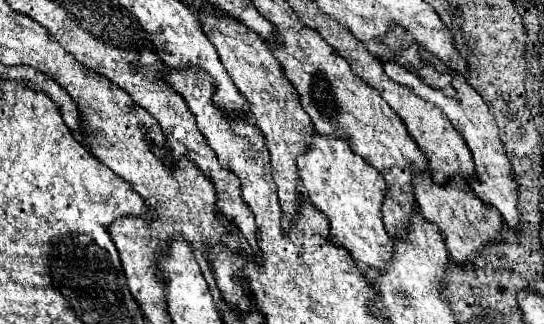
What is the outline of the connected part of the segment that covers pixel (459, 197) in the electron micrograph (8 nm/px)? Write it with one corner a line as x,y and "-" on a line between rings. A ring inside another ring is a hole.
423,173
421,177
413,179
413,185
421,215
439,227
445,245
459,267
465,267
465,263
469,263
469,259
473,259
481,251
481,247
485,247
485,243
493,243
493,239
497,239
497,231
501,231
501,227
505,225
501,213
477,199
473,189
467,187
467,183
459,175
453,177
445,187
439,187
433,183
429,173

